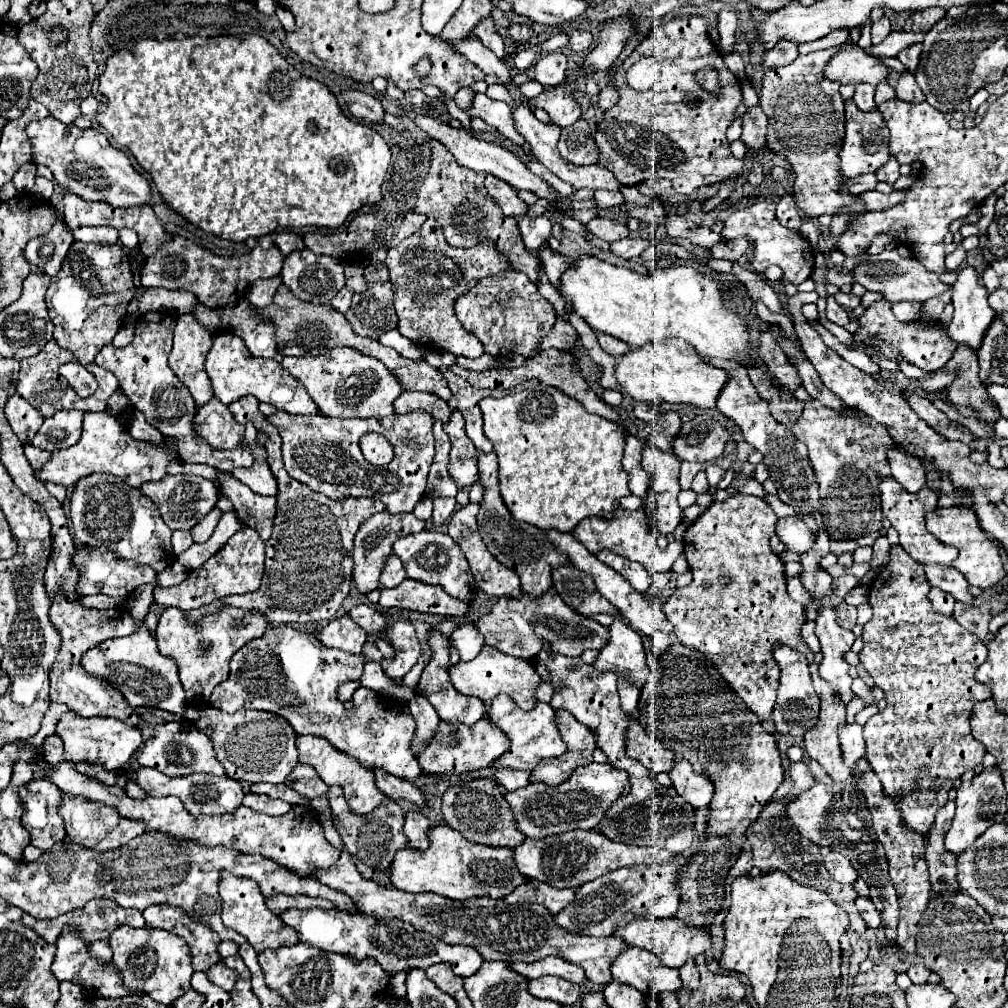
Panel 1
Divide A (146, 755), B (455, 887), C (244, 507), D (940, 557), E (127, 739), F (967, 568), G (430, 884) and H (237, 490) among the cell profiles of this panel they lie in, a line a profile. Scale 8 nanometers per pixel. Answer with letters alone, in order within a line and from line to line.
A
B G
C H
D
E
F

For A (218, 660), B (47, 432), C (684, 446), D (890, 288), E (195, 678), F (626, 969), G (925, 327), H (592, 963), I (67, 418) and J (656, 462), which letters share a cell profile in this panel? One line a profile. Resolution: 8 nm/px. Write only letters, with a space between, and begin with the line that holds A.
A E
B I
C
D
F
G
H
J

